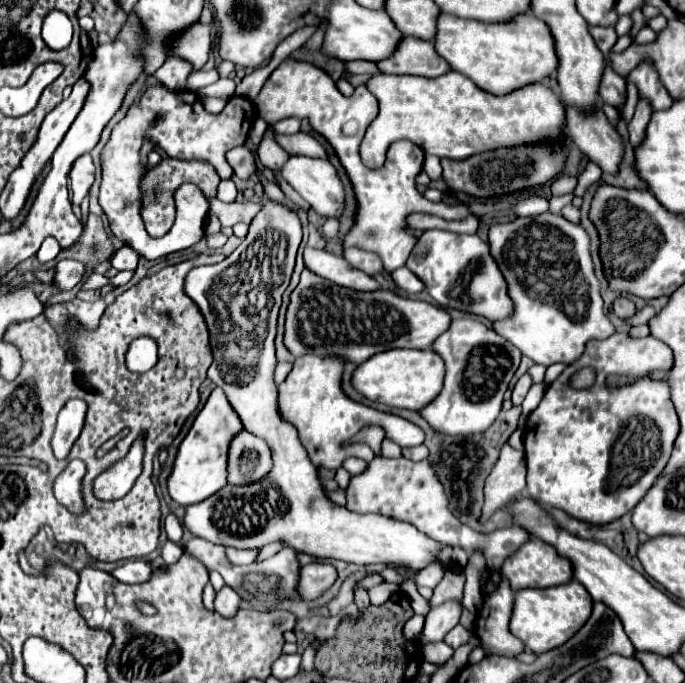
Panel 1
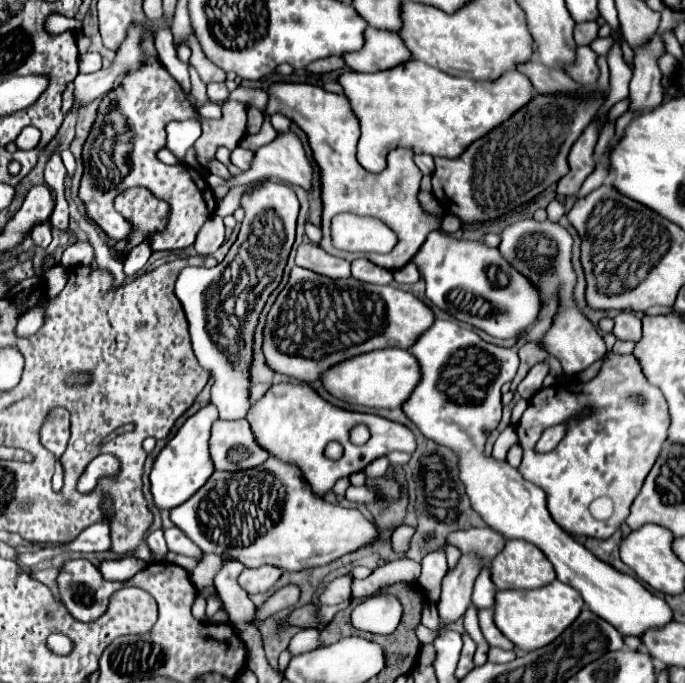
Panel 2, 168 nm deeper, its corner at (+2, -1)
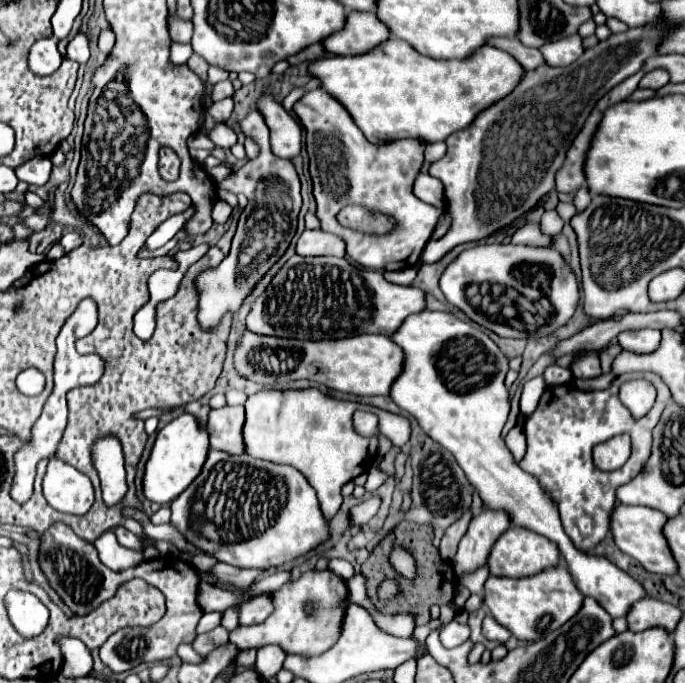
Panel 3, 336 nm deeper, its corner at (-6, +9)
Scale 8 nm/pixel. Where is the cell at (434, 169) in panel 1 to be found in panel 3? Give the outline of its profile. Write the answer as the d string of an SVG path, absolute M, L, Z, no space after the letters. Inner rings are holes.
M436 142L436 144L428 144L426 146L426 160L428 162L436 162L446 154L446 144L444 142Z

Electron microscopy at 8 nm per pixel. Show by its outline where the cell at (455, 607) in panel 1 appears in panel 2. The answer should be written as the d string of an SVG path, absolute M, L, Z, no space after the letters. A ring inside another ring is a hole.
M462 554L458 566L448 572L442 580L442 594L436 604L440 620L448 626L464 616L466 608L472 604L472 586L482 568L482 562L472 554Z

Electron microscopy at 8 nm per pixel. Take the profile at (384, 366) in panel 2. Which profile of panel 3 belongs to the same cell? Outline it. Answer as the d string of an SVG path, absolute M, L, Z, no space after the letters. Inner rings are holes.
M244 330L234 350L236 372L264 388L278 388L294 380L314 380L330 390L356 396L388 394L402 372L402 362L402 350L388 336L380 334L348 336L344 340L286 340L278 336L256 336L254 332Z

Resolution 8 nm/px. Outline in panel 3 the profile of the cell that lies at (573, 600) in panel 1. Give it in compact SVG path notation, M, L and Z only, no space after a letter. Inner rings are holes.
M552 566L528 578L496 578L488 576L484 584L484 604L494 620L504 626L518 640L540 640L542 636L558 630L582 606L582 594L564 566Z

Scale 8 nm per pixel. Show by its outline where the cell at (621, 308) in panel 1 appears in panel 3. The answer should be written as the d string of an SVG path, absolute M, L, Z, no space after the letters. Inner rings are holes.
M626 330L620 332L618 344L622 350L636 352L636 354L648 354L654 352L660 346L660 332L658 330Z

